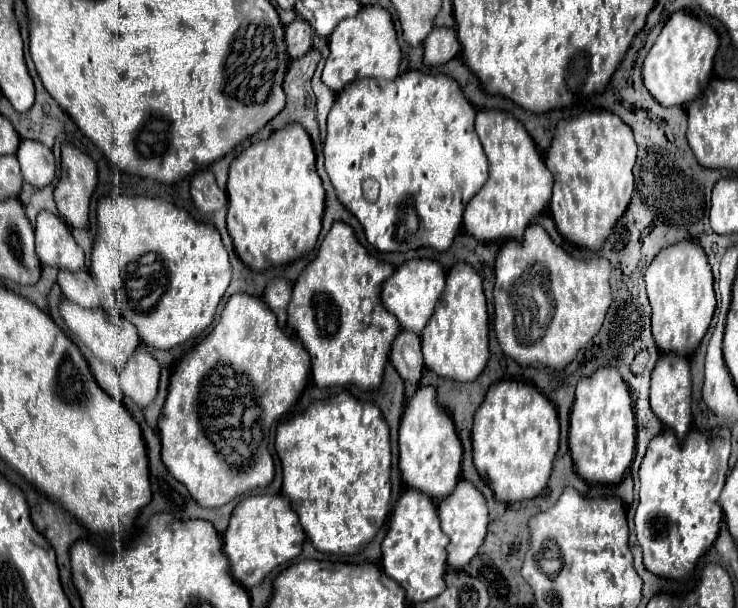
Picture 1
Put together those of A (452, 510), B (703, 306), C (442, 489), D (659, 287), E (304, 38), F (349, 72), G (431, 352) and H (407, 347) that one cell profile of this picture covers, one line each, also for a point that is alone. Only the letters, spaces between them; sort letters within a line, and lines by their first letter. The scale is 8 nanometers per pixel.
A
B D
C
E
F
G
H

